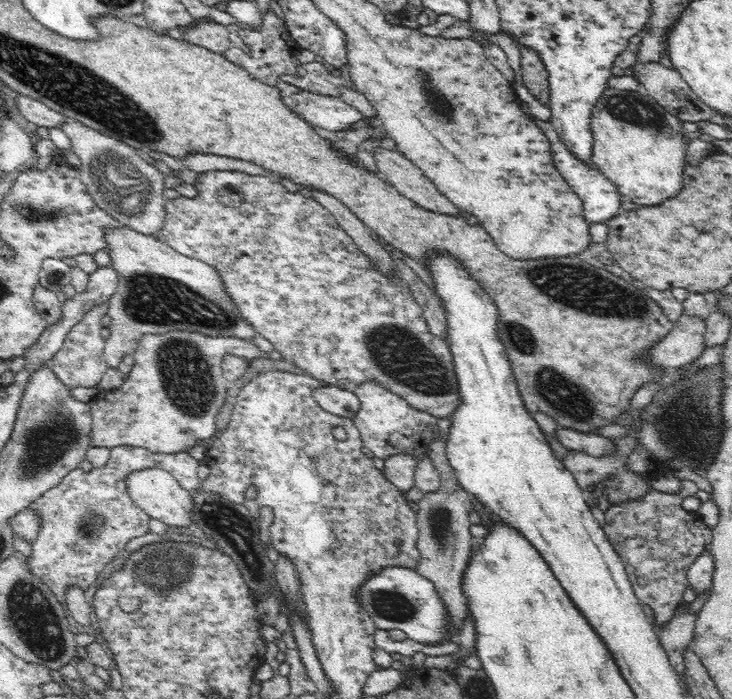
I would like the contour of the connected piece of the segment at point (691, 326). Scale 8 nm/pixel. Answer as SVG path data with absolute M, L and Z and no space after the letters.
M684 314L672 323L674 329L648 350L647 362L662 369L678 369L691 364L707 349L704 319Z

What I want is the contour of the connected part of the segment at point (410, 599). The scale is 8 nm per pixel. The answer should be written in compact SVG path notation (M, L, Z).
M386 566L376 571L358 588L358 603L377 628L402 630L406 637L416 642L438 642L451 634L448 612L439 591L411 567Z

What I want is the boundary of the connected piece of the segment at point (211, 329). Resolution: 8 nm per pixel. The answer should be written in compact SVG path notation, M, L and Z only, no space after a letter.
M127 226L108 229L106 239L106 250L111 258L110 265L118 275L116 292L108 300L107 314L110 315L111 323L108 327L110 338L106 340L104 350L107 367L118 369L124 356L132 355L137 343L146 334L160 335L171 331L182 331L248 340L254 339L257 335L252 326L240 316L238 309L231 303L222 278L213 266L176 252L176 249L154 235L146 236L141 231Z

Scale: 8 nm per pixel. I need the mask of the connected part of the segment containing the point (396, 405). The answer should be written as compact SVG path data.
M364 384L354 388L354 395L360 400L361 408L353 416L353 423L360 431L363 446L370 448L374 456L386 460L390 456L410 453L420 460L426 455L424 445L432 440L432 434L438 431L438 419L410 406L405 399L392 393L382 384Z

